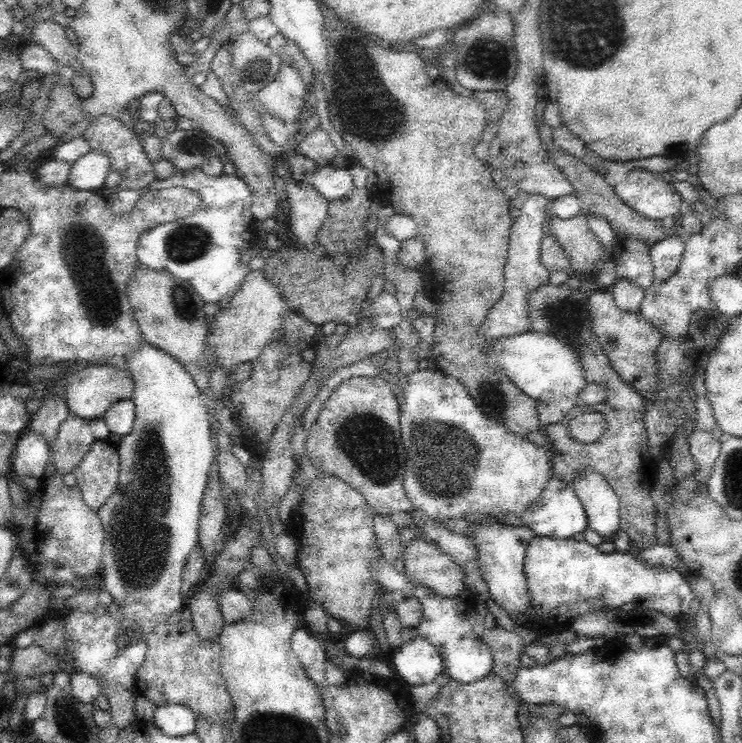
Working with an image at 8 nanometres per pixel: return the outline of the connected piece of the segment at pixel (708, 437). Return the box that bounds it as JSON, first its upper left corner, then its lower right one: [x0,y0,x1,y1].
[687,426,723,474]

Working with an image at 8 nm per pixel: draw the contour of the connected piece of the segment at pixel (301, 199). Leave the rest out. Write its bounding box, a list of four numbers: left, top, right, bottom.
[285,180,329,242]

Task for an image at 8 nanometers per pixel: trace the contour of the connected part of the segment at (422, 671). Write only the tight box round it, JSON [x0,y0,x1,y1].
[392,635,443,687]

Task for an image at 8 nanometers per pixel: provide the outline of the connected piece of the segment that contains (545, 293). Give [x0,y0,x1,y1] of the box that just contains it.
[528,282,644,410]

